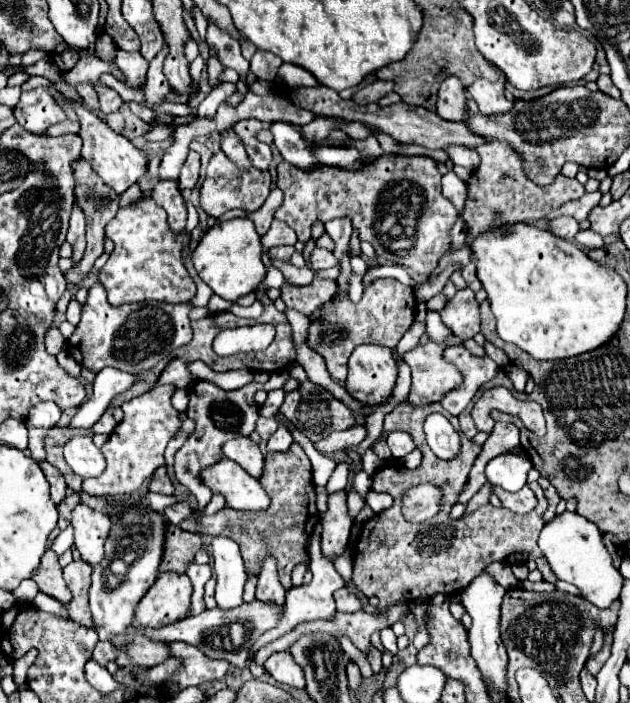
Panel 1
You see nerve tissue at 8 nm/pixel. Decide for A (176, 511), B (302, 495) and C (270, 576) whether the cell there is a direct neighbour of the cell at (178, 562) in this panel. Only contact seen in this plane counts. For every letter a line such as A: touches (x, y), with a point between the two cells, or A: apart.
A: touches (172, 522)
B: touches (189, 530)
C: apart

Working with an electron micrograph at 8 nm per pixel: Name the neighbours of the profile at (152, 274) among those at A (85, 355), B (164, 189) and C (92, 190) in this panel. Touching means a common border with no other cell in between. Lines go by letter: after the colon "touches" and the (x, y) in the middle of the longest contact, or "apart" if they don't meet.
A: touches (137, 302)
B: touches (166, 214)
C: touches (110, 220)

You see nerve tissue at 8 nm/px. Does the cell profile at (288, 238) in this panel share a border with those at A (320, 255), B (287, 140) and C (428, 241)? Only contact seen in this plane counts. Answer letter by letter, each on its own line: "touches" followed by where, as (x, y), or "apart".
A: apart
B: apart
C: touches (288, 226)

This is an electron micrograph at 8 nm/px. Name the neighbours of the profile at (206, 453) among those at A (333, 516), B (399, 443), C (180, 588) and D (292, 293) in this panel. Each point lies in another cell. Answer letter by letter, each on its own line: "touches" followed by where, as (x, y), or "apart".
A: apart
B: apart
C: apart
D: apart

